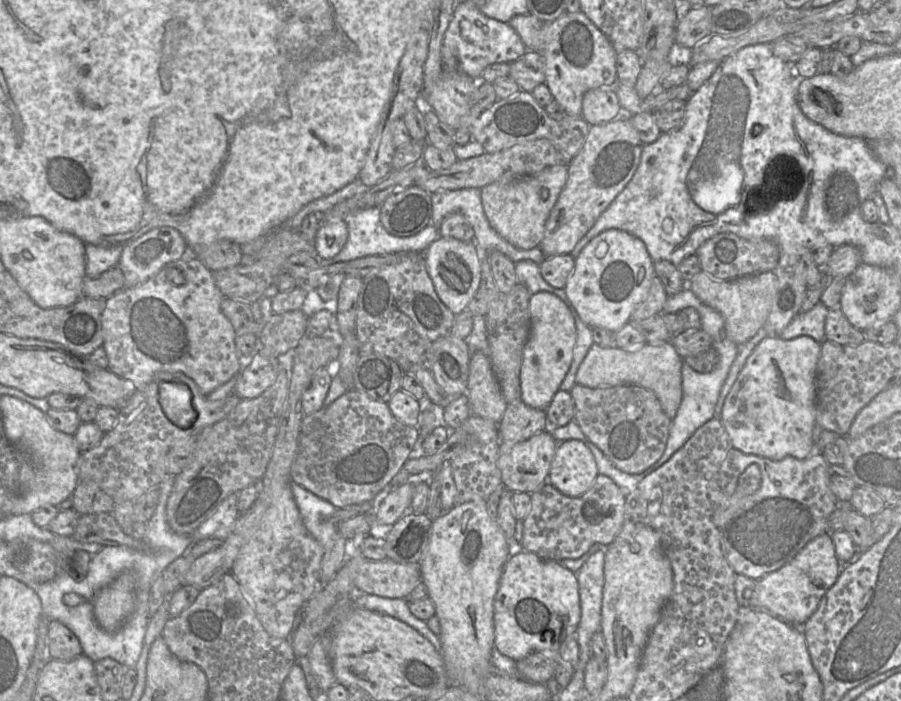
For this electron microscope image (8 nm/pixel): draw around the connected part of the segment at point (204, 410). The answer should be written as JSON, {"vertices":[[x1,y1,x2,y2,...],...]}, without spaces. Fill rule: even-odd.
{"vertices":[[156,373,155,381,167,381,183,383,189,387,192,393,193,407,197,412,197,418,193,425,196,427,194,434,199,433,203,428,224,419,242,400,236,394,230,394,226,398,218,401,210,401,203,395,197,384,190,377,185,377,180,373]]}

